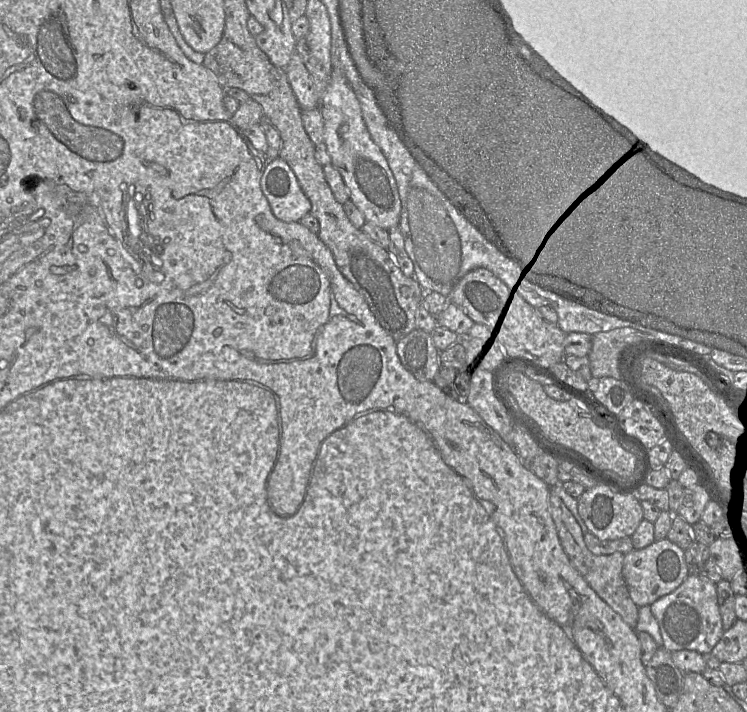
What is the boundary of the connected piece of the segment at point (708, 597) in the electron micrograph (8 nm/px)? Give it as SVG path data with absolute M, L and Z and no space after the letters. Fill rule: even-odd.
M689 574L673 592L650 605L659 625L663 648L669 652L692 650L700 654L712 651L724 632L717 603L716 584L699 574Z

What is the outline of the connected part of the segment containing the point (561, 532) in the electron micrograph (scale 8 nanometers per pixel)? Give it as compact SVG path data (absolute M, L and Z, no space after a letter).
M551 489L549 495L549 511L557 529L560 543L571 563L595 593L620 615L629 627L635 629L638 621L639 607L631 599L623 577L623 560L625 554L621 552L614 552L608 555L593 554L586 546L583 532L574 516L563 503L562 499L556 493L551 493Z

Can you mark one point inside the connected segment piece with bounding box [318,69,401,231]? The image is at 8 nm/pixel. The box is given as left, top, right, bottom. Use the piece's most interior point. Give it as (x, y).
(364, 169)

